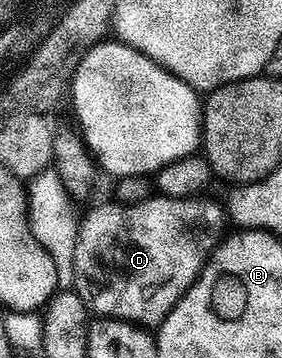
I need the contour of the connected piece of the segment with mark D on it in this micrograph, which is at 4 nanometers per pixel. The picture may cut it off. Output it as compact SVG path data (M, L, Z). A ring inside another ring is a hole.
M151 196L145 198L142 202L131 202L129 204L119 204L117 201L111 200L103 206L98 206L95 210L90 210L86 214L86 219L81 219L80 225L77 227L78 232L78 250L76 252L76 266L80 273L86 277L86 282L90 285L90 294L88 293L88 302L92 307L95 315L104 318L122 318L125 322L135 323L143 328L157 327L168 316L168 312L172 312L172 308L184 297L192 288L192 284L198 280L202 274L202 267L210 260L210 255L214 249L218 247L222 241L226 230L226 218L228 222L228 214L218 202L206 198L210 196L195 196L193 198L163 198L161 196Z

